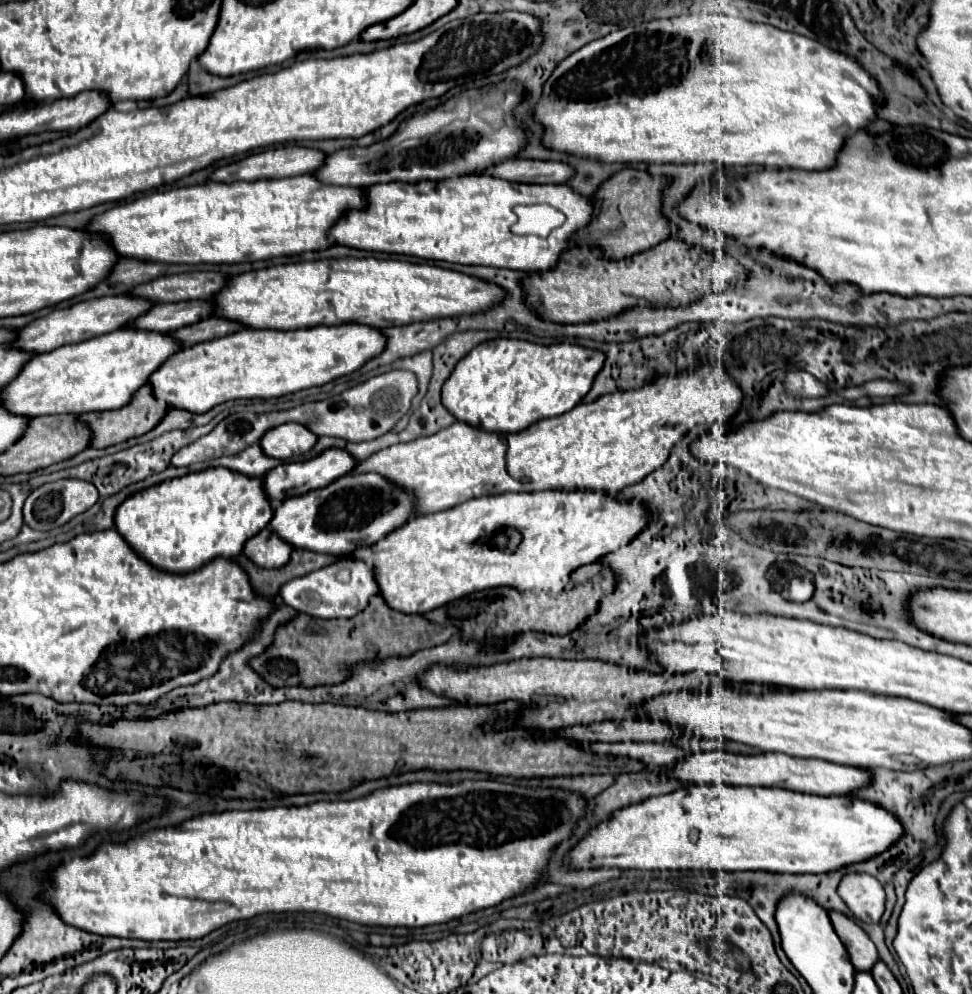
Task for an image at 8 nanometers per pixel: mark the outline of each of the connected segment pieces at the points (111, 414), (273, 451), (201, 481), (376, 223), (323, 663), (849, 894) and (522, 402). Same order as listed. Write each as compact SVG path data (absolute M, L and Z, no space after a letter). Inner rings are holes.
M143 386L143 390L139 390L139 394L135 394L135 398L131 398L131 402L119 410L107 410L107 412L91 412L91 414L83 414L79 416L79 422L91 426L91 448L107 448L119 442L125 442L129 438L141 436L149 430L153 430L153 426L157 426L163 418L163 414L167 412L167 406L163 402L157 402L151 396L151 386Z
M281 424L275 426L275 430L269 430L263 438L261 438L261 446L263 452L267 456L279 458L279 460L287 460L289 456L301 456L305 452L309 452L315 444L315 434L309 432L305 426L301 424Z
M221 466L165 480L129 496L117 508L115 528L155 568L185 574L217 556L239 556L245 542L259 534L271 518L273 508L261 478L243 478Z
M463 176L443 178L439 182L387 182L369 186L363 192L371 198L371 206L347 214L347 218L331 230L335 244L453 264L493 266L519 272L549 270L559 260L559 254L569 248L567 242L571 234L591 222L589 198L563 184L541 186L507 182L493 176ZM523 202L547 202L565 214L565 222L547 238L515 236L511 232L511 226L517 222L513 208Z
M381 594L373 596L369 606L357 614L355 618L339 618L339 620L323 620L313 618L307 614L299 614L293 622L281 626L275 634L273 646L263 654L251 660L251 666L261 678L265 678L271 686L325 686L325 684L339 684L347 674L347 666L373 660L375 646L377 658L387 658L391 654L409 656L417 650L433 648L445 644L451 636L459 630L455 626L439 626L431 620L423 618L421 614L403 614L387 606Z
M849 872L839 884L839 896L863 922L879 922L885 908L885 890L865 872Z
M509 338L487 340L475 346L465 358L457 362L451 378L443 386L443 404L457 420L467 422L471 426L481 426L489 432L501 432L501 434L521 432L543 418L559 416L577 406L583 400L583 396L591 390L593 378L603 368L603 362L605 354L601 350L583 348L577 344L539 346L533 342L509 340Z

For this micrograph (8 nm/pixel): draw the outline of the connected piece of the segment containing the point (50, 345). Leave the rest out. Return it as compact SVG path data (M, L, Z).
M105 296L105 298L79 302L69 308L63 308L63 310L53 310L47 316L41 316L41 318L29 322L27 326L23 326L19 330L19 342L15 342L15 346L19 346L21 350L27 350L29 354L51 352L63 344L83 342L93 336L101 336L101 334L119 330L129 320L135 320L139 314L143 314L143 310L147 312L149 308L151 308L151 304L147 300L131 298L131 296Z

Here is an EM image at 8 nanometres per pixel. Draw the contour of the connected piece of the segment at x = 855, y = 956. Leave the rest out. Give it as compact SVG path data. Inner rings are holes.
M831 910L829 918L843 946L847 948L855 970L871 970L873 964L879 960L879 954L877 954L875 944L867 936L867 932L855 920L847 918L845 914L839 914L837 910Z

